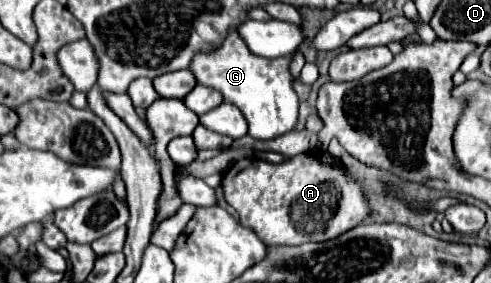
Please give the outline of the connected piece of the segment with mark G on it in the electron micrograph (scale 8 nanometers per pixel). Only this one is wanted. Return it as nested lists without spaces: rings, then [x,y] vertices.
[[[232,29],[230,35],[226,37],[226,41],[212,53],[198,53],[198,57],[194,57],[190,69],[194,69],[194,77],[198,77],[198,83],[202,85],[210,85],[214,89],[218,89],[224,95],[226,103],[238,105],[238,109],[244,113],[246,121],[248,121],[248,135],[252,139],[276,139],[288,131],[292,131],[298,123],[298,95],[292,87],[294,79],[288,71],[288,63],[290,63],[290,55],[286,57],[278,57],[274,61],[266,61],[264,57],[254,57],[240,41],[238,31]]]

